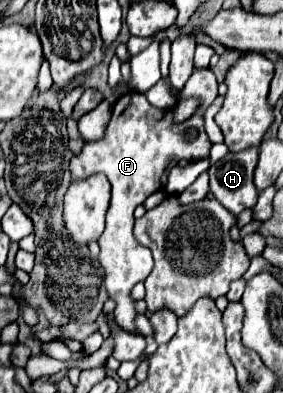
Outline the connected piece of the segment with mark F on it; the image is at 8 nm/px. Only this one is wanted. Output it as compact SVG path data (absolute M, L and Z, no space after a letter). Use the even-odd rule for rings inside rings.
M195 68L191 78L187 80L187 84L181 90L173 88L167 76L163 78L163 82L169 86L175 102L189 100L189 98L199 100L199 108L191 118L187 118L183 122L175 122L173 120L175 106L169 110L161 110L161 108L151 106L143 94L127 92L115 102L113 118L107 126L103 140L85 144L81 148L81 152L73 154L73 158L69 162L71 180L83 180L83 178L89 178L97 172L103 172L111 182L111 206L107 212L105 232L99 238L99 246L101 246L99 262L105 270L103 282L109 292L109 298L115 300L115 304L117 304L115 312L113 312L117 322L121 322L121 326L125 326L127 330L135 330L135 332L137 332L137 328L133 324L135 308L133 308L133 298L129 296L129 292L137 282L143 282L149 276L149 272L153 270L153 256L151 256L149 248L137 244L137 240L133 238L133 222L135 222L133 210L141 202L145 202L145 198L149 194L153 194L165 186L169 170L173 166L177 166L179 160L197 162L201 158L207 158L209 150L213 146L205 128L201 128L205 110L217 98L217 78L215 78L213 70L211 68ZM189 126L199 130L199 136L191 142L187 142L183 138L183 132Z

